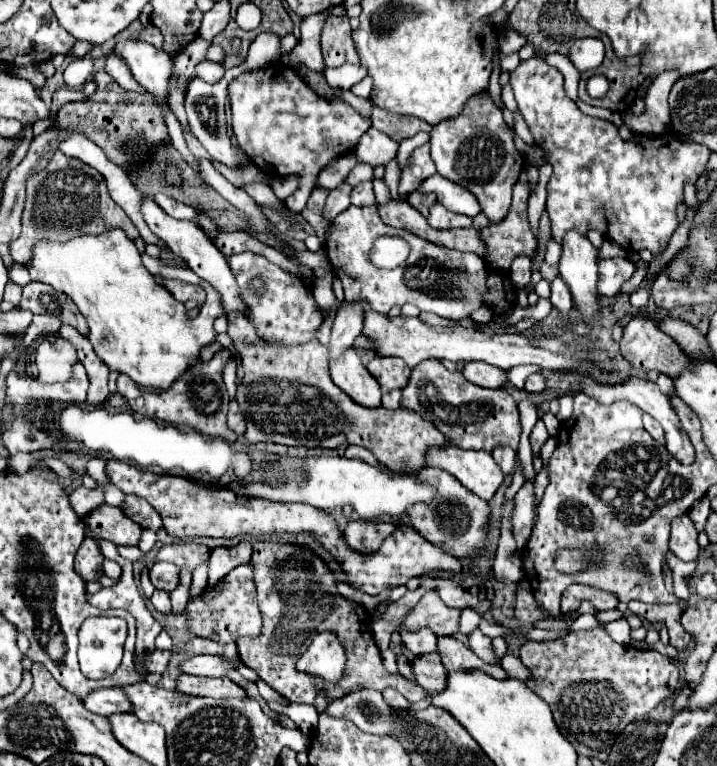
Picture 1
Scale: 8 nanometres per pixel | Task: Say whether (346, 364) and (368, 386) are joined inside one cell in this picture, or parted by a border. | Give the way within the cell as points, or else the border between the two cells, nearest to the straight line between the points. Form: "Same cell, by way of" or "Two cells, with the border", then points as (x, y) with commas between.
Same cell, by way of (360, 385)

